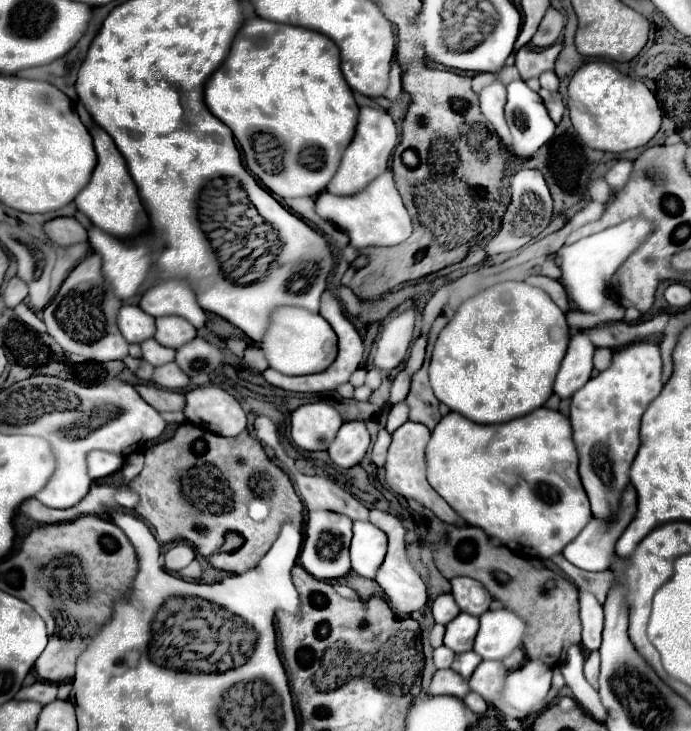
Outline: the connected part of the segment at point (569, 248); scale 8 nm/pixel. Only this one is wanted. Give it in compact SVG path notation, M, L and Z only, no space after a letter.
M645 219L625 221L621 225L609 227L595 235L589 235L573 245L565 245L559 249L559 267L561 267L561 283L567 291L569 301L577 305L579 311L599 311L607 301L605 287L619 265L653 233L653 225Z

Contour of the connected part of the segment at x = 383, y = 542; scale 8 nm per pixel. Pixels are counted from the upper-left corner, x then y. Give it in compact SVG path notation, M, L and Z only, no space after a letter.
M369 521L353 523L351 541L351 569L367 579L375 579L387 551L387 537Z

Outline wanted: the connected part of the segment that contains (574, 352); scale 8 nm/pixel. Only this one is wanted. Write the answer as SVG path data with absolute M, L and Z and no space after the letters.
M577 333L571 337L567 355L563 357L559 373L555 377L555 385L553 385L555 395L565 399L571 397L579 387L583 387L583 383L591 377L593 371L593 363L591 363L593 351L595 345L589 341L587 335Z

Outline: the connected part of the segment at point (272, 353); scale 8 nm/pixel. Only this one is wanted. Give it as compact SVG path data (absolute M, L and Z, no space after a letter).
M277 307L271 311L267 331L257 345L271 369L283 375L309 375L329 367L331 359L335 359L335 343L335 331L331 331L331 325L319 313L303 307Z

